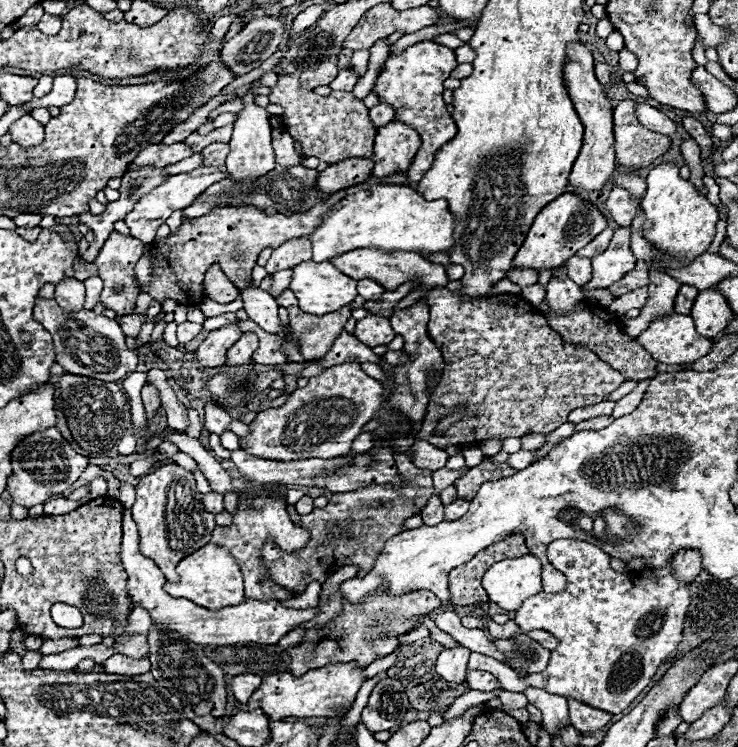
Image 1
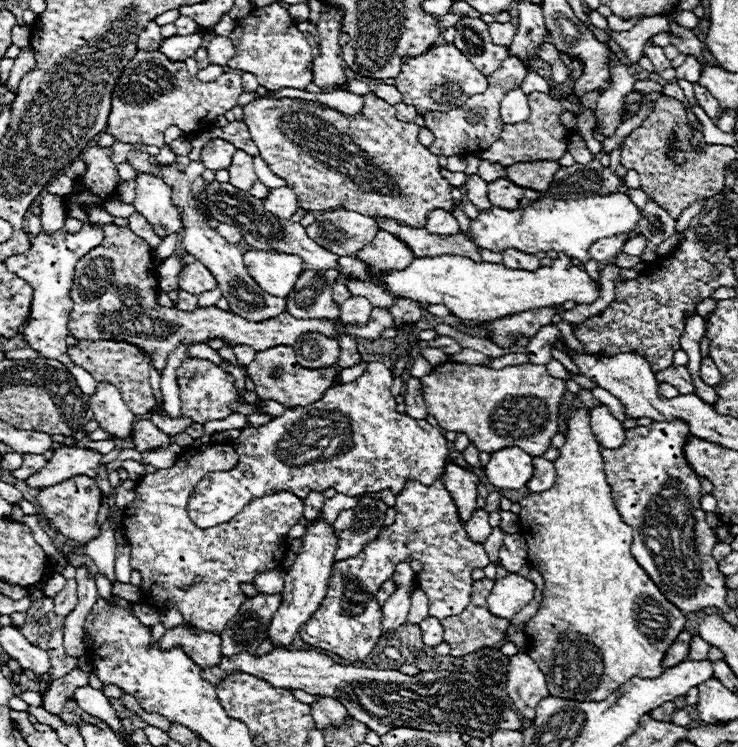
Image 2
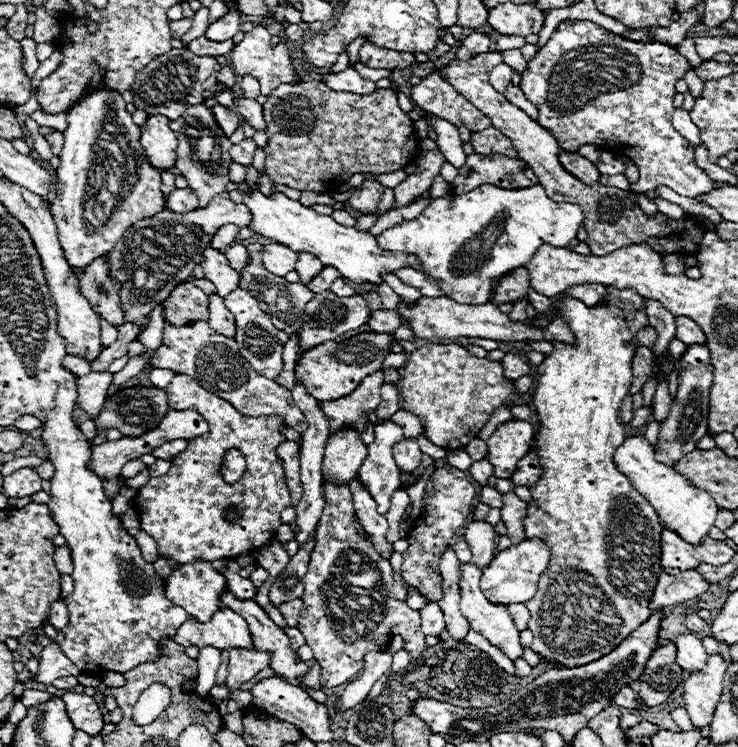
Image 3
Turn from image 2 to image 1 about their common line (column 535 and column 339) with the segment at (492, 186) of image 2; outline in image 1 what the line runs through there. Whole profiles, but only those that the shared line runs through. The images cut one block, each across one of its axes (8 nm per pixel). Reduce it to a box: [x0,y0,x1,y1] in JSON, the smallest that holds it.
[148,172,408,306]

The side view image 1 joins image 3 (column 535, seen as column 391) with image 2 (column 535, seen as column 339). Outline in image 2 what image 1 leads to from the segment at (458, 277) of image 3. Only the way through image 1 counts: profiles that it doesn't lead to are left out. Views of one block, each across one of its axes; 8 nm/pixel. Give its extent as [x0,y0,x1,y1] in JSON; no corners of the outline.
[472,192,642,260]

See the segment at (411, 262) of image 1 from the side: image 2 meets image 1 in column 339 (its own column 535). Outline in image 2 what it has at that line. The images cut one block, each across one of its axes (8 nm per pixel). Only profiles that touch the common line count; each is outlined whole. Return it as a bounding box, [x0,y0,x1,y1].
[502,250,540,270]

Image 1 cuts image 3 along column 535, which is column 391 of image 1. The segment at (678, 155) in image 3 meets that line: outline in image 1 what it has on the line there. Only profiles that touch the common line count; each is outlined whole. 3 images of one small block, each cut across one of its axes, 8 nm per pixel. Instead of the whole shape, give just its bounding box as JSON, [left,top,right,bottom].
[374,42,458,188]

